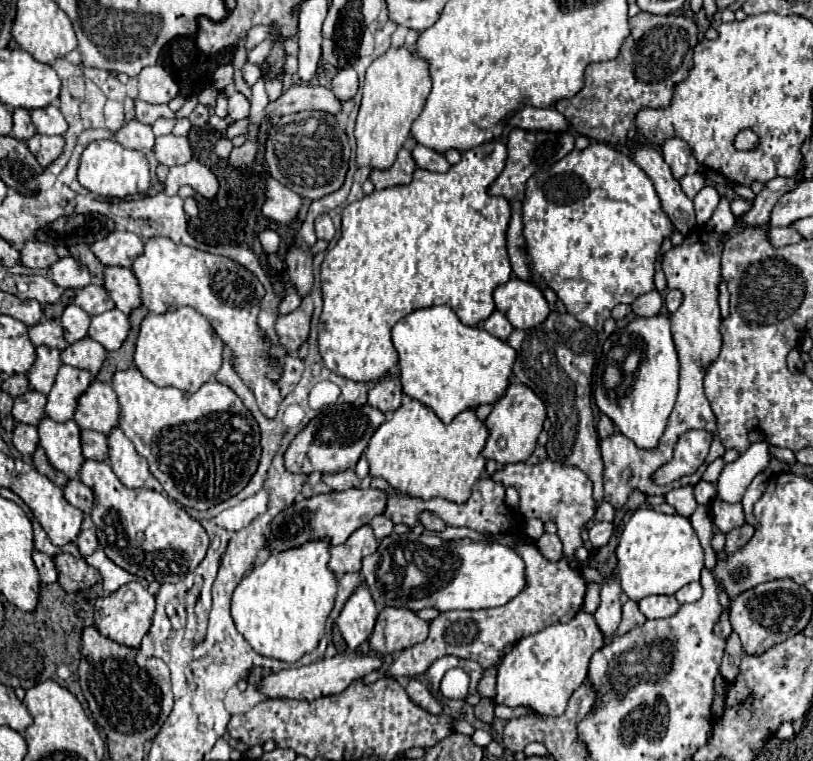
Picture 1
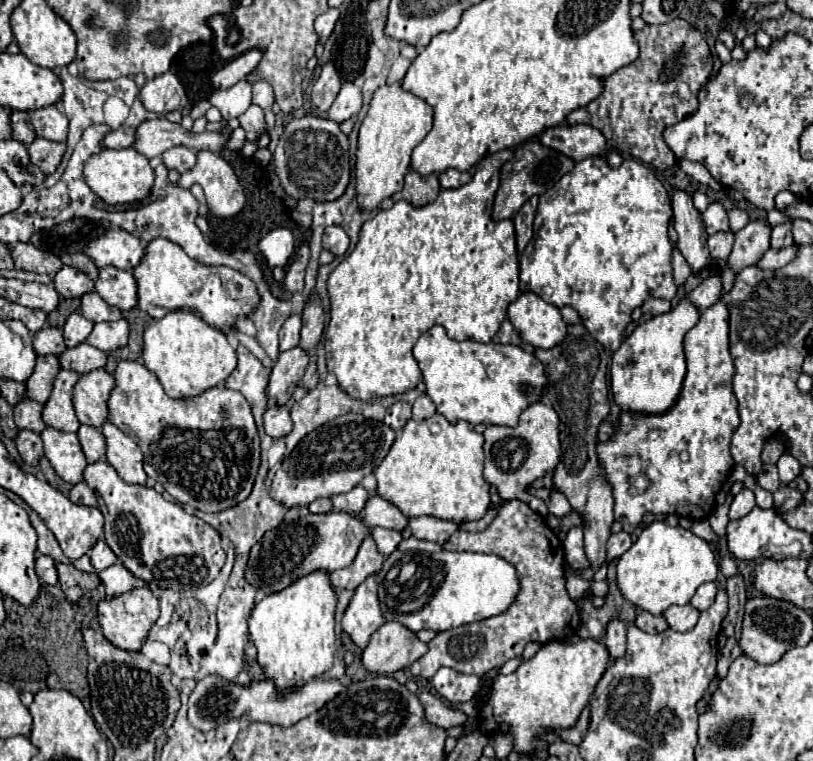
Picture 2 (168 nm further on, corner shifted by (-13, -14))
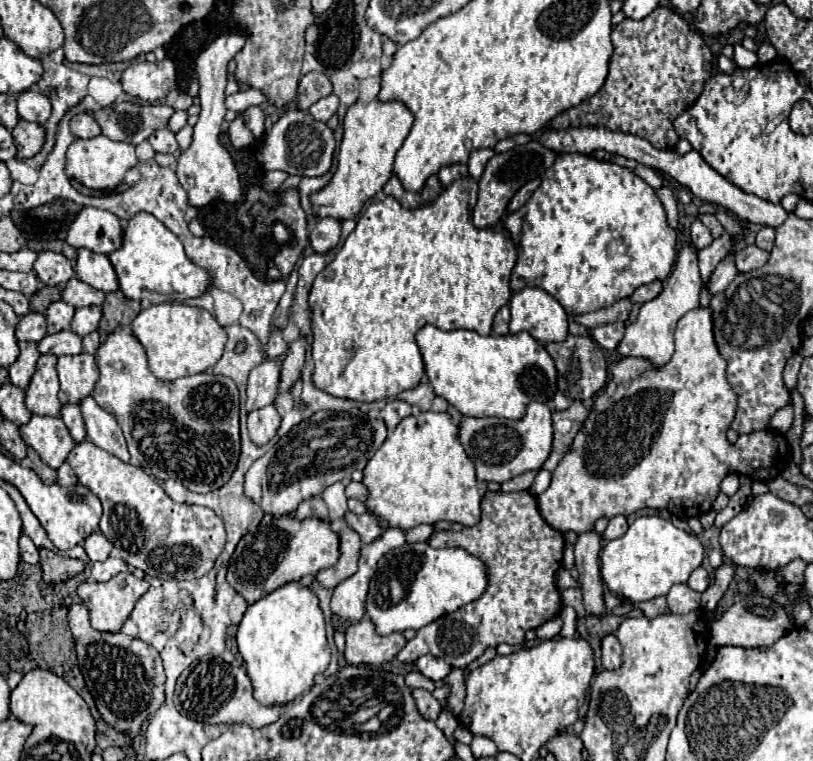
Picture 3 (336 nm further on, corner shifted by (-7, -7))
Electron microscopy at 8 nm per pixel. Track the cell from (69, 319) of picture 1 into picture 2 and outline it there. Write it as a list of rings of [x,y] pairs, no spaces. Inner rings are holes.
[[[71,313],[63,327],[67,347],[77,347],[77,345],[85,343],[87,335],[91,333],[91,327],[93,327],[93,323],[89,319],[83,319],[83,315],[79,315],[79,313]]]

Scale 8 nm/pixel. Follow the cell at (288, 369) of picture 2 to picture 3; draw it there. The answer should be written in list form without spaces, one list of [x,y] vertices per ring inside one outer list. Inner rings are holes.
[[[283,356],[275,360],[263,360],[257,368],[251,370],[247,382],[247,400],[245,400],[247,412],[275,402],[281,364],[283,364]]]

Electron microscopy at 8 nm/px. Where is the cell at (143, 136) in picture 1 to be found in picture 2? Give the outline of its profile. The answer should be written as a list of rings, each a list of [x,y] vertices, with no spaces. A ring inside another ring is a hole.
[[[121,125],[117,131],[111,131],[107,137],[105,137],[105,147],[109,149],[127,149],[127,147],[133,147],[135,143],[135,129],[133,127],[127,127],[127,125]]]

